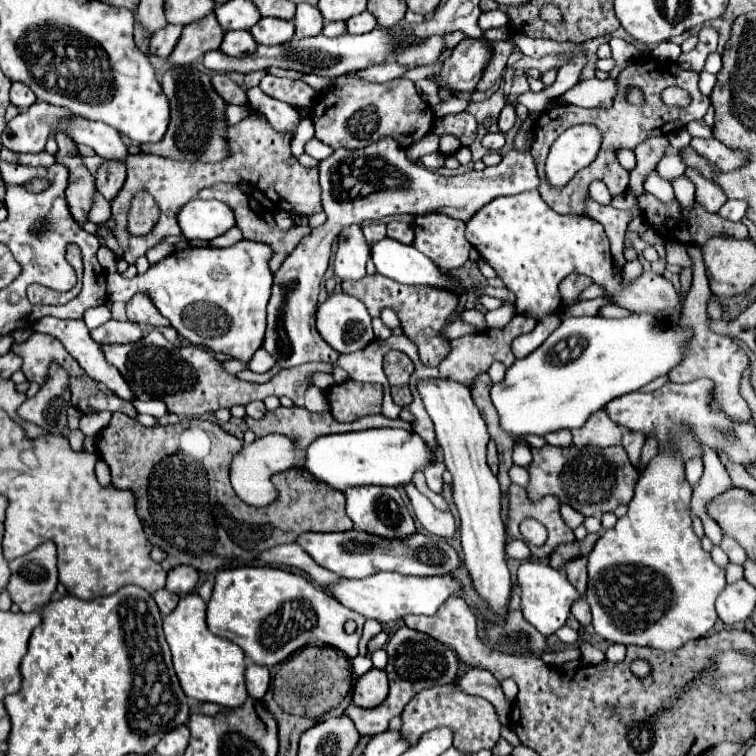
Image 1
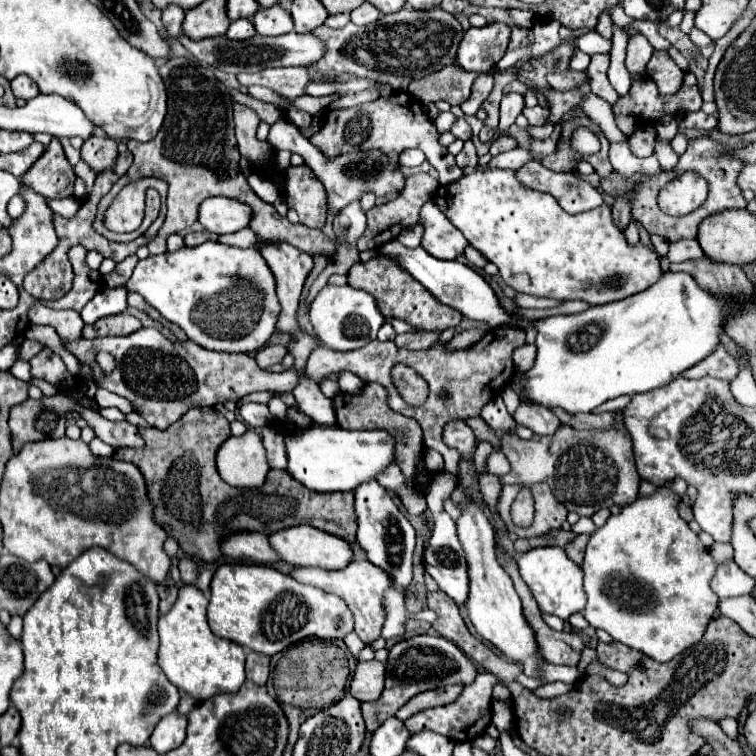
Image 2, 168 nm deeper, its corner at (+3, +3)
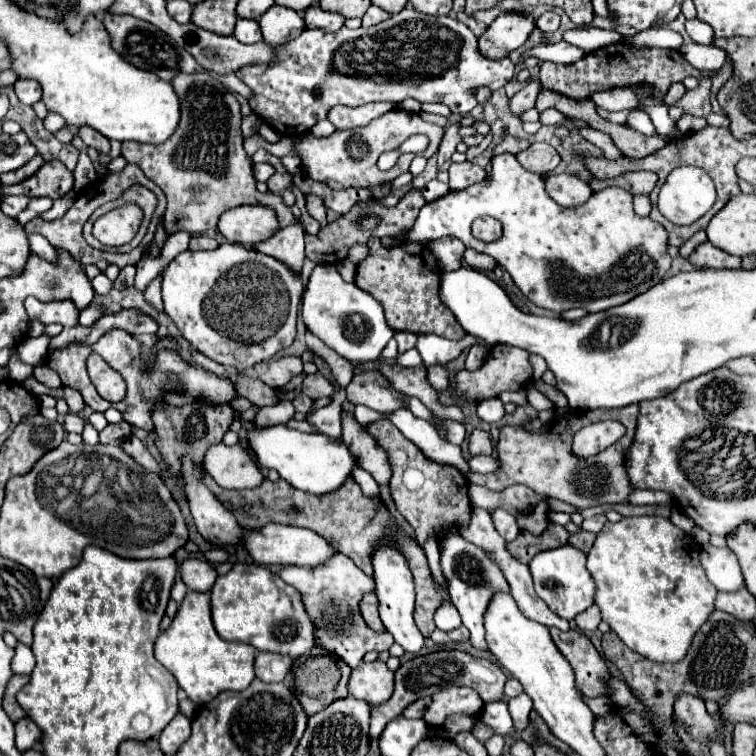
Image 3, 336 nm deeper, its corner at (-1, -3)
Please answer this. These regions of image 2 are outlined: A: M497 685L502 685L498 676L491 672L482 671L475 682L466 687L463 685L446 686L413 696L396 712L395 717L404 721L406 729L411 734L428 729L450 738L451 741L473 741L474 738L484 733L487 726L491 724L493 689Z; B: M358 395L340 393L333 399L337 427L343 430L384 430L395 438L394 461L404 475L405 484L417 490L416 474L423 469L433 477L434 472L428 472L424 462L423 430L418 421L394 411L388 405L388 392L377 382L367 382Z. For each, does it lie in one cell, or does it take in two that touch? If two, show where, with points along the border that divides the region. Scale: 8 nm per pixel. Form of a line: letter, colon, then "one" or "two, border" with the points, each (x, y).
A: two, border (464, 687), (452, 701), (443, 705), (424, 708), (404, 721)
B: one

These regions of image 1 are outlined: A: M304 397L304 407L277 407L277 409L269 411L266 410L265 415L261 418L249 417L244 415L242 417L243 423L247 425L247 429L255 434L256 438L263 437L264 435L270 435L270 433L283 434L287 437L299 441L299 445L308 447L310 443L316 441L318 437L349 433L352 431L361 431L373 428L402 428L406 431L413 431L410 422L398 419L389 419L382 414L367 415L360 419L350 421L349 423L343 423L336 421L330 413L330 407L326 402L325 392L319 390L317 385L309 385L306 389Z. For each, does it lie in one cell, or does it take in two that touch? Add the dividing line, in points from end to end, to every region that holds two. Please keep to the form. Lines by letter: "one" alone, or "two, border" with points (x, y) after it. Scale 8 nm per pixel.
A: two, border (304, 407), (315, 412), (329, 411)

